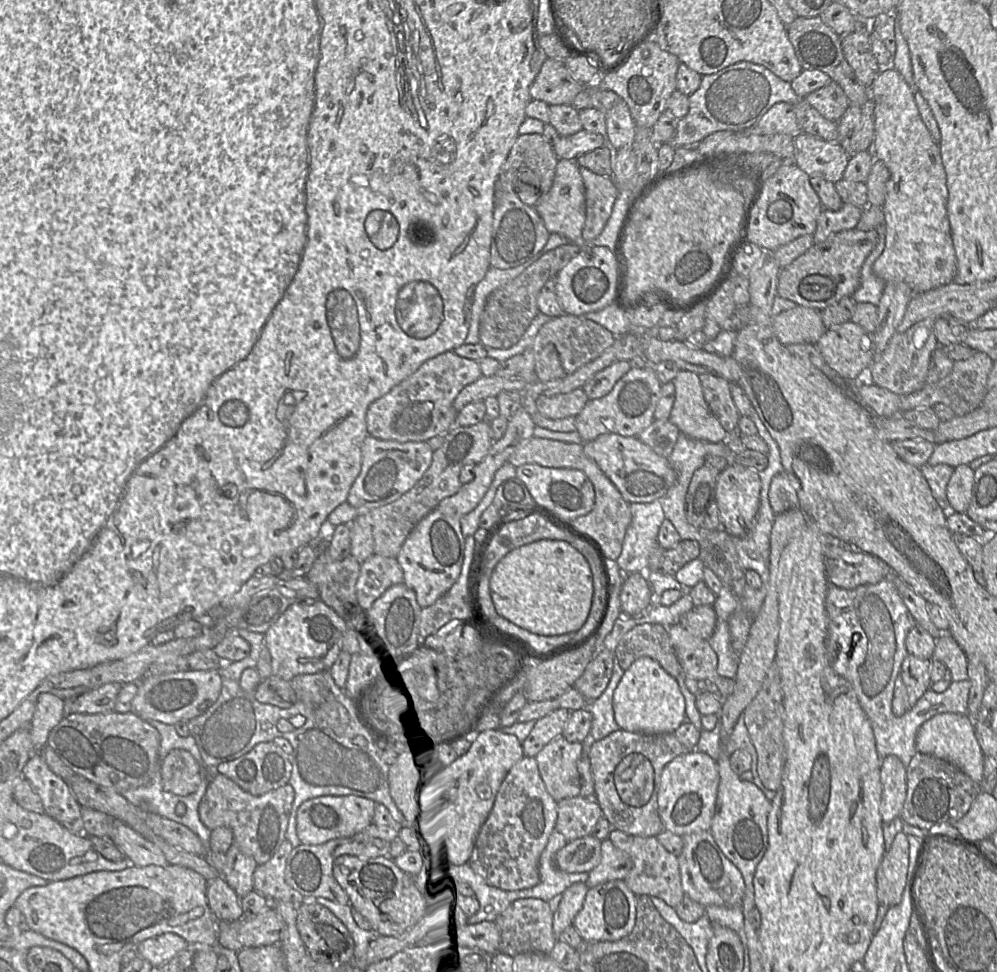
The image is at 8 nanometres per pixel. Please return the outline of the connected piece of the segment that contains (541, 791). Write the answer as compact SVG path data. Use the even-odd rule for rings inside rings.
M523 757L509 770L497 792L491 812L477 835L467 863L469 870L481 876L487 885L504 891L523 890L536 886L540 882L540 857L555 829L556 820L557 802L547 792L535 758Z

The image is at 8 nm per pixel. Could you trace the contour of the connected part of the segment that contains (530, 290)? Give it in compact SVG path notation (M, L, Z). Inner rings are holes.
M568 243L543 254L518 277L496 289L487 299L479 324L480 343L485 348L508 349L519 342L539 313L537 297L545 284L580 252L580 247Z

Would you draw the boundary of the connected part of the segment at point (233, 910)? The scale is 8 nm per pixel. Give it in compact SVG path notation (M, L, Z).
M222 875L208 881L207 899L217 922L234 921L243 917L240 897Z

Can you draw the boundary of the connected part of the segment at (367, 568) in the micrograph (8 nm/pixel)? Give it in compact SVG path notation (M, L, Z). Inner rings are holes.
M373 553L360 564L358 604L369 612L388 588L403 582L403 570L396 558Z

